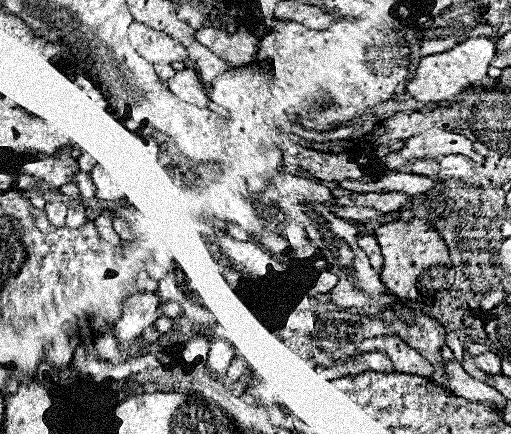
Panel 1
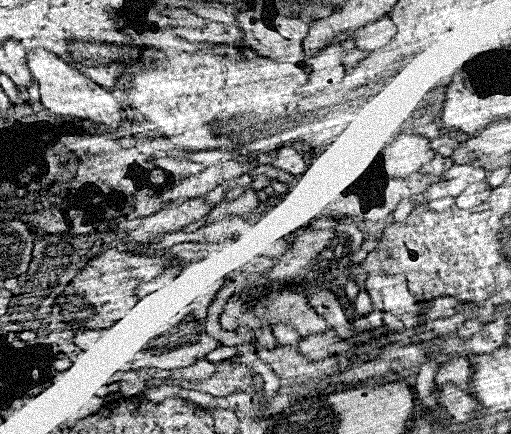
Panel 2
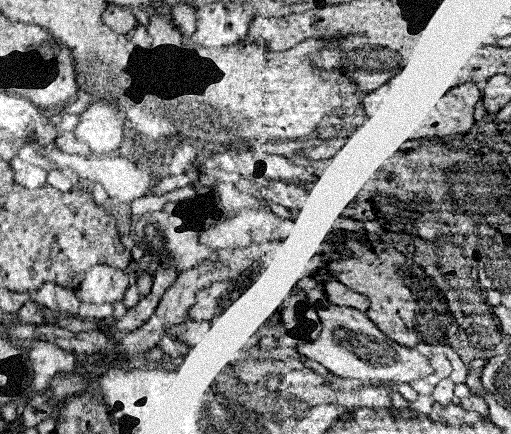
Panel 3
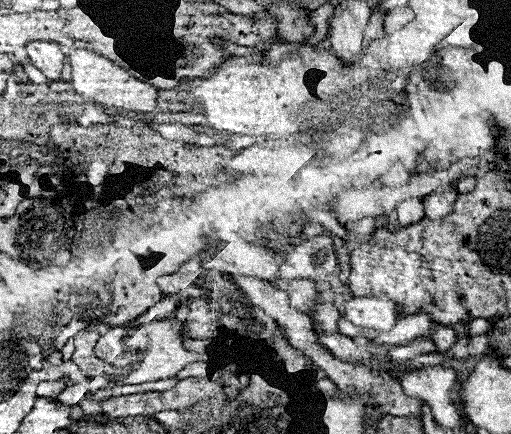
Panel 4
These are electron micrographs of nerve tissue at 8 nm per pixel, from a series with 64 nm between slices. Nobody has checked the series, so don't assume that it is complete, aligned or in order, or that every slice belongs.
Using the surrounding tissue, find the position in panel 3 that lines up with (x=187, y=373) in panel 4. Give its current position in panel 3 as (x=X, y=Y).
(x=313, y=367)

